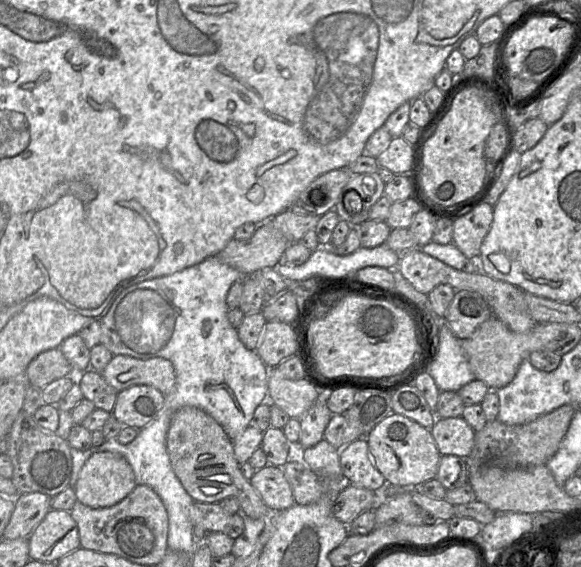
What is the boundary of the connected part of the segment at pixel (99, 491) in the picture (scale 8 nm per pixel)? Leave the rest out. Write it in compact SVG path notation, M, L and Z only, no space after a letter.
M111 451L93 453L83 465L75 485L77 501L91 508L111 507L136 487L134 471L123 455Z

